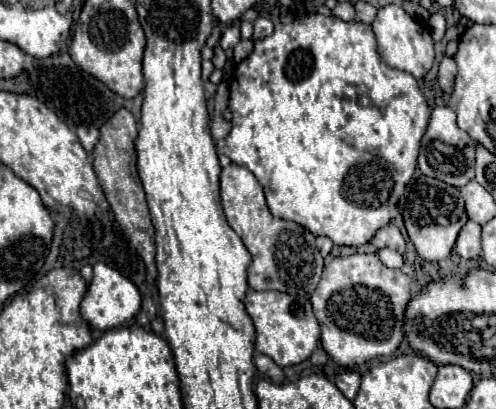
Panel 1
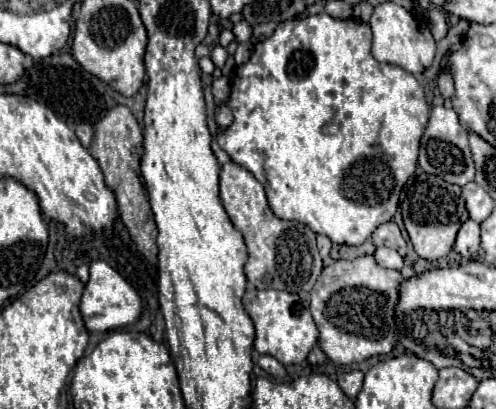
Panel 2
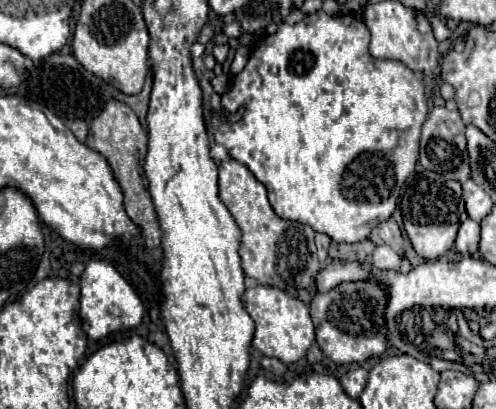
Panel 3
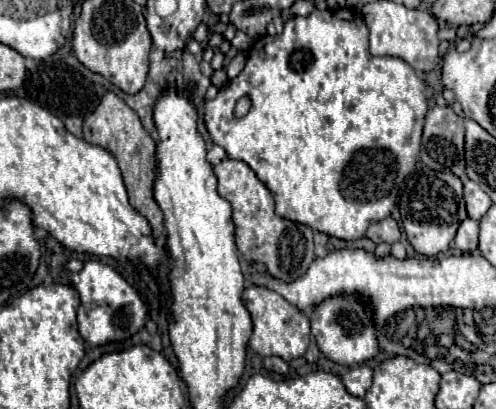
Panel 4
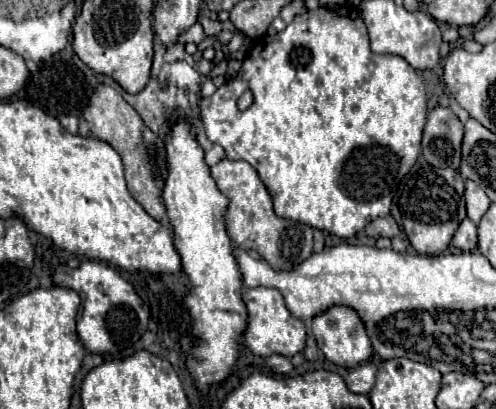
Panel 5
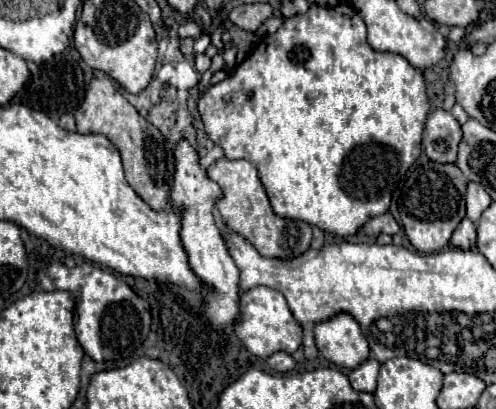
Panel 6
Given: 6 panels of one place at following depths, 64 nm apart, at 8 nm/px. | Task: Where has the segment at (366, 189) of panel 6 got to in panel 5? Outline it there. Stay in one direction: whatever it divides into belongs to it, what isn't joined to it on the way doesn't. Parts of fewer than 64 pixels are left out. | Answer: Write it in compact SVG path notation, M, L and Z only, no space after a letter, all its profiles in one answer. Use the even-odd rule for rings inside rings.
M352 4L338 6L338 8L316 8L308 10L304 14L294 16L294 20L278 34L274 36L264 36L260 42L254 44L250 50L248 58L242 62L238 74L230 80L226 80L216 92L208 98L202 98L200 102L200 114L204 122L204 130L210 142L220 144L226 152L228 160L246 160L260 176L264 186L268 188L272 202L274 202L274 212L280 218L290 218L296 222L304 222L312 228L326 230L338 238L352 238L358 232L364 230L364 226L380 216L390 214L390 204L392 204L392 190L390 190L390 176L406 176L414 162L418 160L420 154L420 140L422 140L422 130L426 124L426 88L422 82L422 76L402 58L402 56L392 56L392 54L374 54L368 46L368 32L366 26L360 18L358 8ZM252 90L254 94L254 104L246 110L238 110L238 98L246 92Z

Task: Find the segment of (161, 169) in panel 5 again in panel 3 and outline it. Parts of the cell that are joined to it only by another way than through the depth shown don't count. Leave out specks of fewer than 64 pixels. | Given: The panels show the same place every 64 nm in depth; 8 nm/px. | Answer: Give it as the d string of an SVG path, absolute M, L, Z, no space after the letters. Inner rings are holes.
M108 100L104 104L104 110L90 122L86 144L90 148L96 148L100 154L104 154L108 158L108 162L112 164L114 176L118 178L122 192L124 192L124 204L126 204L128 216L132 220L136 220L136 224L142 226L144 238L146 238L146 248L156 250L160 246L162 228L160 228L152 198L150 198L148 188L146 188L146 176L142 174L144 172L142 170L144 158L146 158L146 152L148 152L148 132L140 126L138 116L124 102Z

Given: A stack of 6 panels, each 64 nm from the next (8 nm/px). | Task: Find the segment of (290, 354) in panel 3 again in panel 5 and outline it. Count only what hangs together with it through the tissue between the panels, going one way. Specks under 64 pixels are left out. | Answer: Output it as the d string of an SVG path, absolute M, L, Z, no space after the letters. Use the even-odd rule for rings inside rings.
M244 288L242 300L248 310L248 324L242 334L242 342L250 348L256 356L272 356L282 354L292 358L296 352L304 350L306 346L306 326L302 320L294 318L286 308L282 294L274 288Z

